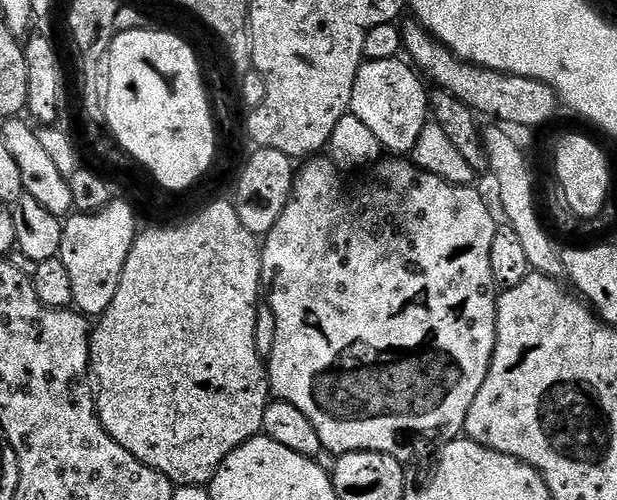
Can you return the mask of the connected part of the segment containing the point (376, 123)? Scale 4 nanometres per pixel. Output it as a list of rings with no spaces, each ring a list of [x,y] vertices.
[[[400,57],[365,60],[355,76],[349,109],[358,120],[367,124],[371,136],[379,140],[382,151],[393,156],[409,156],[431,118],[431,94],[428,89],[425,91],[424,85],[420,73]]]

